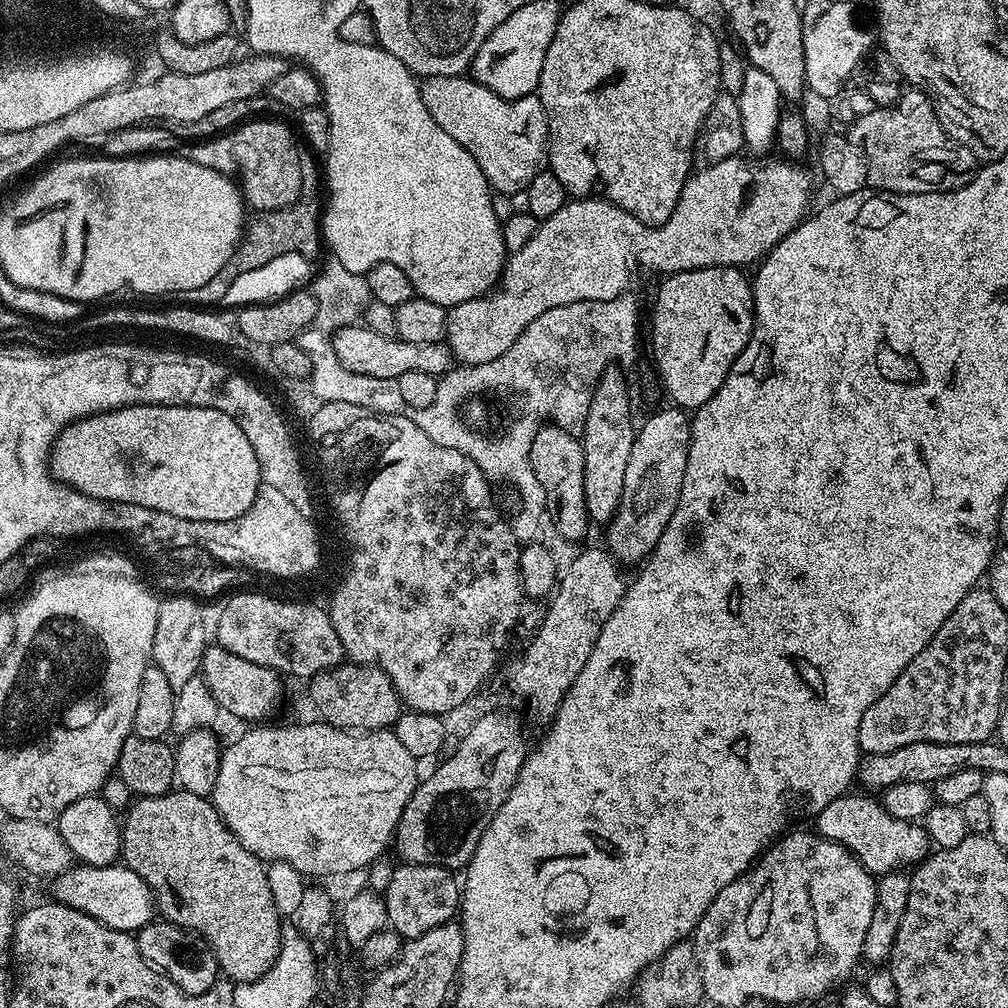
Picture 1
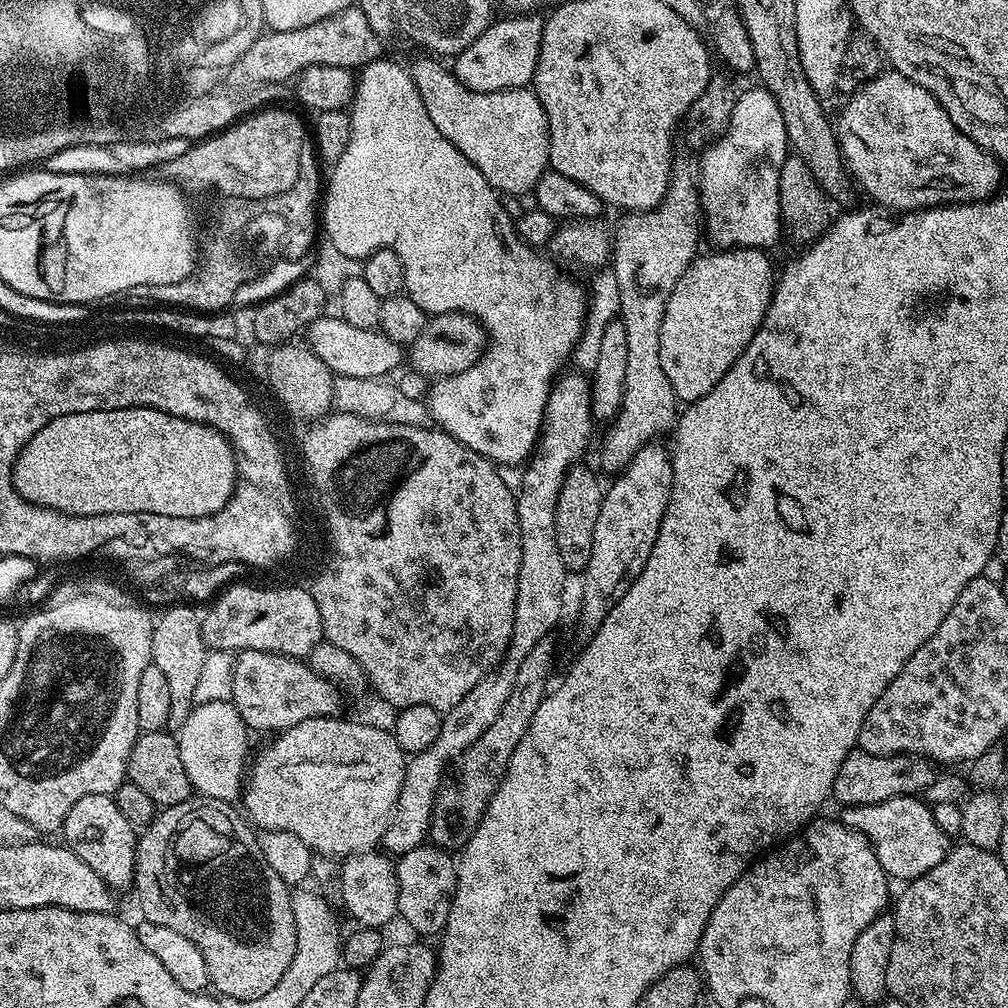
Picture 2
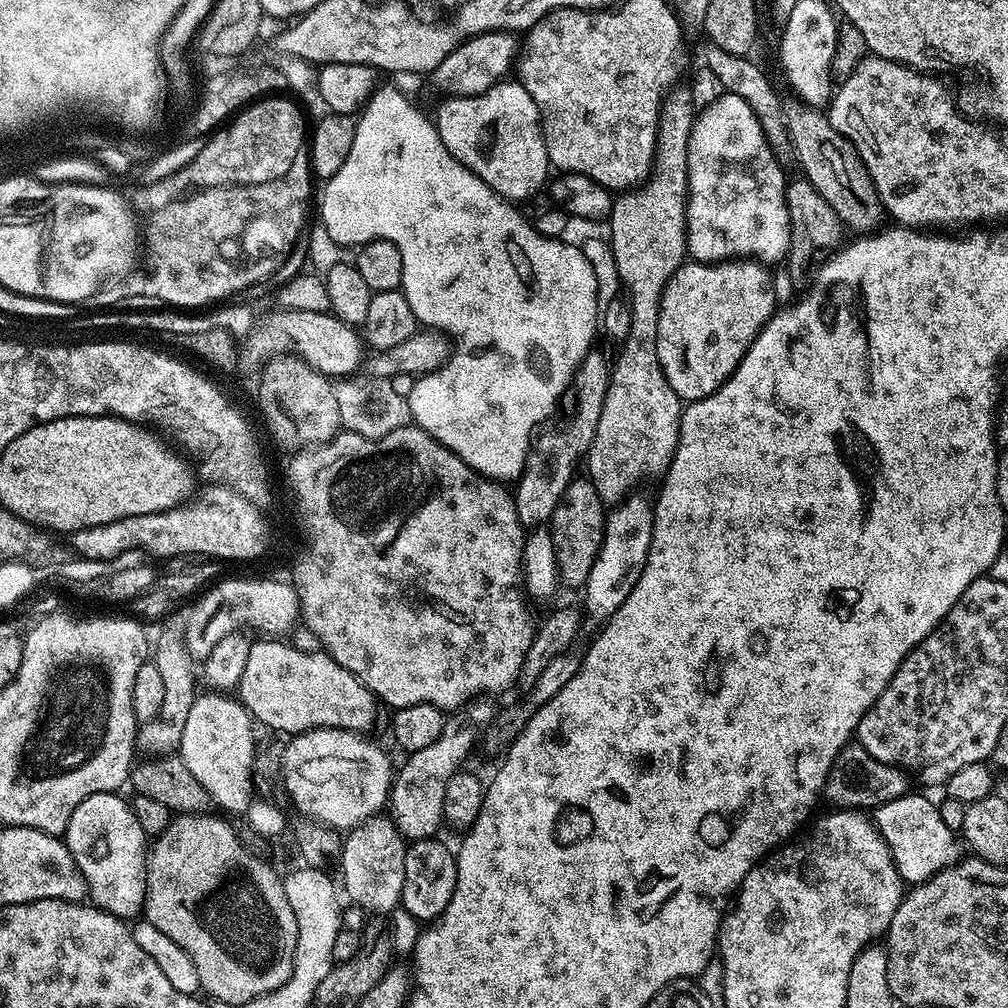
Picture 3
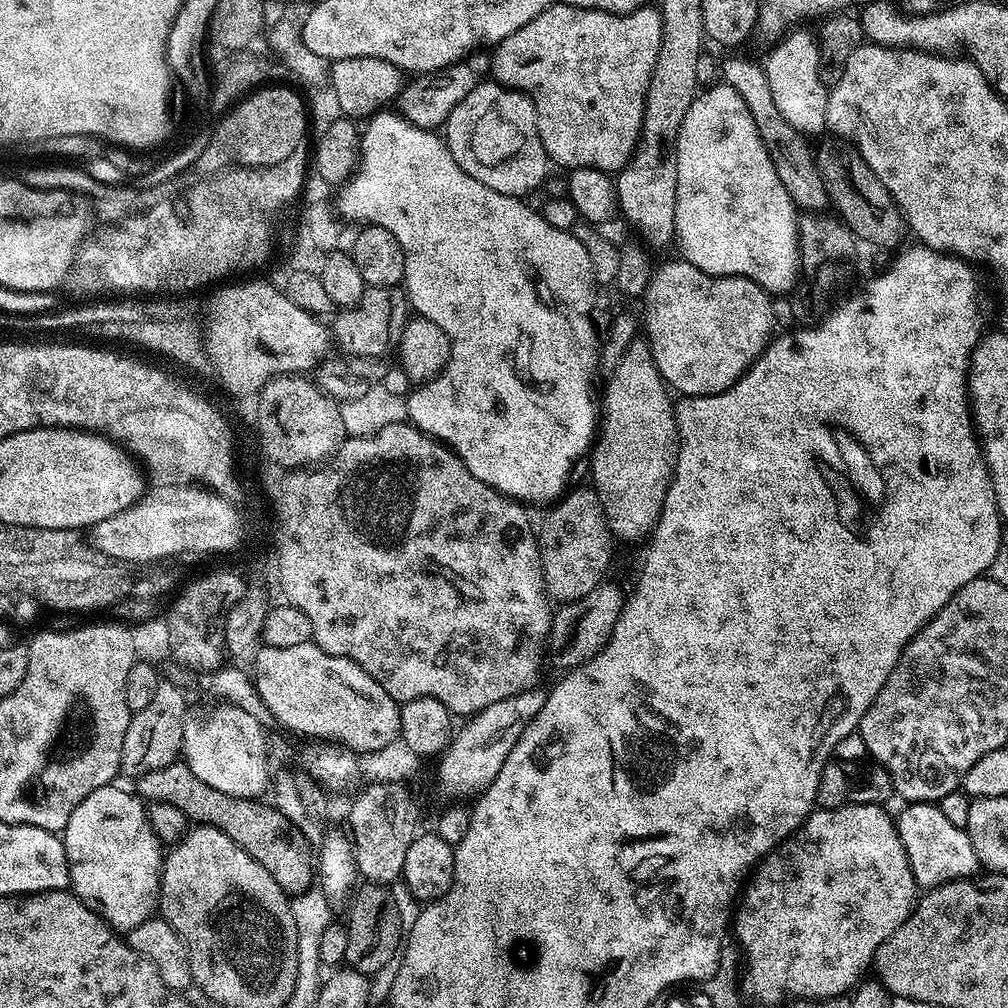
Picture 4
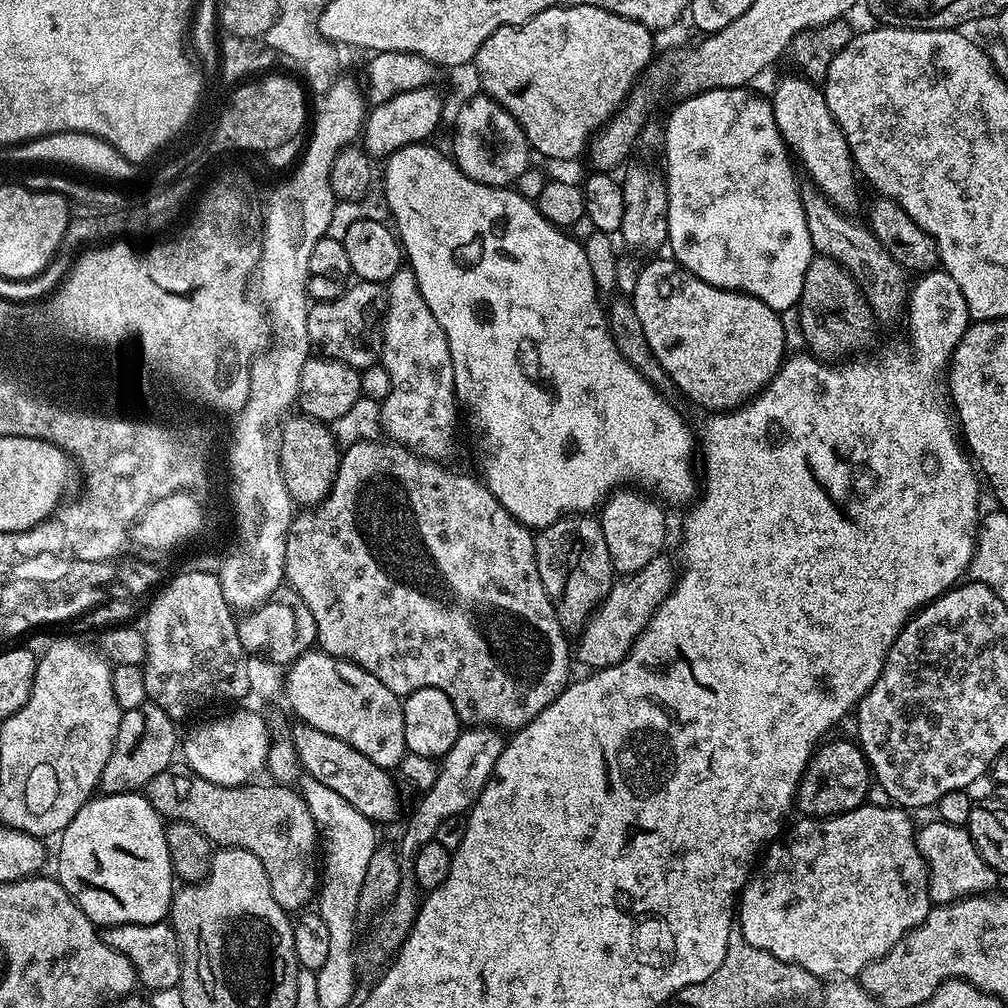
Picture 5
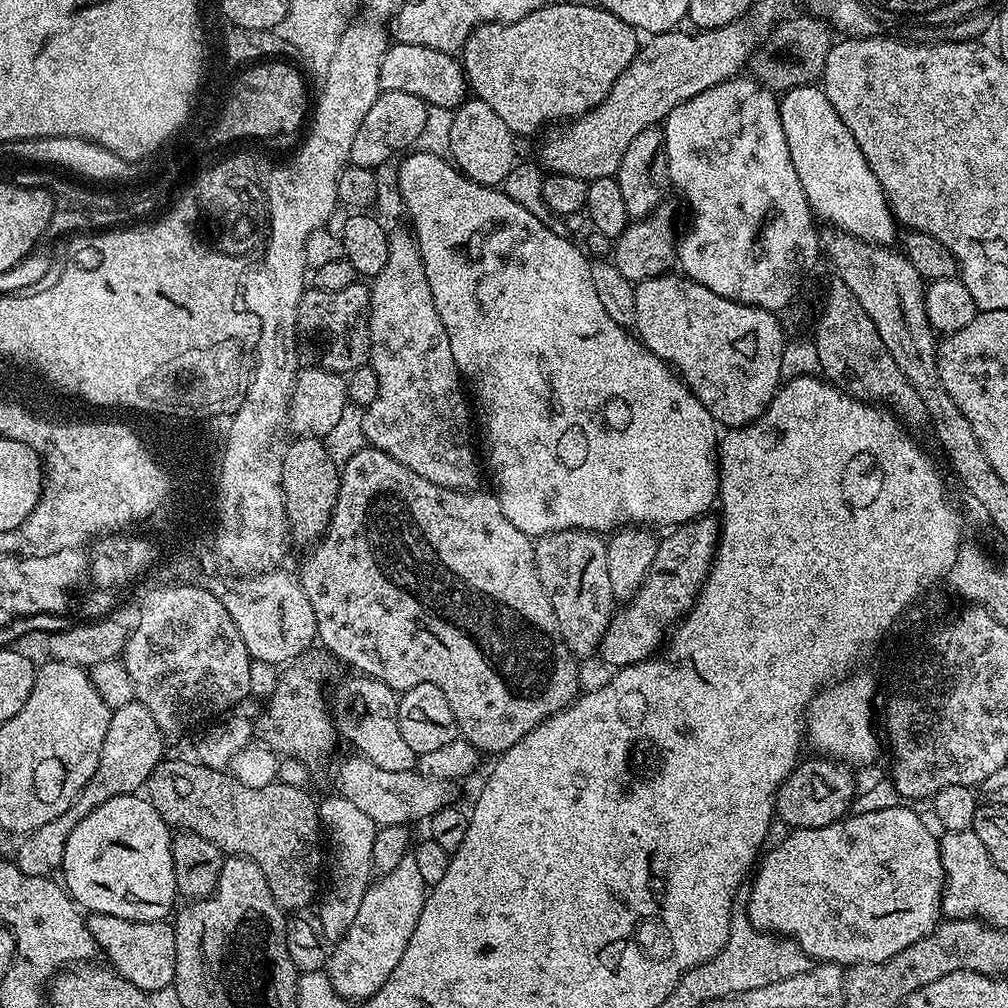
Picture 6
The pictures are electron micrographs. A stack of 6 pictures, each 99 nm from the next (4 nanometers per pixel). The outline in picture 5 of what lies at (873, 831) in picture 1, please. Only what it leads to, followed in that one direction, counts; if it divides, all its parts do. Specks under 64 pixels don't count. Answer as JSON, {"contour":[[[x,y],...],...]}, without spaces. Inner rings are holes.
{"contour":[[[933,818],[929,824],[919,825],[916,845],[928,867],[928,899],[933,905],[949,904],[969,894],[984,894],[995,889],[992,887],[998,874],[985,862],[982,854],[978,854],[967,827]]]}

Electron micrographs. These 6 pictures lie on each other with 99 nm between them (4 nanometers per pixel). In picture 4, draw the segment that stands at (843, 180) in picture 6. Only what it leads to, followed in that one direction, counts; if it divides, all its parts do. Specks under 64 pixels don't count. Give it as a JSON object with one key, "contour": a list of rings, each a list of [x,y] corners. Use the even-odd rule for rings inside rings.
{"contour":[[[800,30],[789,31],[783,37],[785,40],[768,57],[763,57],[762,63],[782,118],[786,118],[786,122],[790,122],[794,130],[813,134],[812,132],[825,131],[828,122],[829,89],[818,78],[817,37],[813,33],[811,36],[808,32],[796,31]]]}

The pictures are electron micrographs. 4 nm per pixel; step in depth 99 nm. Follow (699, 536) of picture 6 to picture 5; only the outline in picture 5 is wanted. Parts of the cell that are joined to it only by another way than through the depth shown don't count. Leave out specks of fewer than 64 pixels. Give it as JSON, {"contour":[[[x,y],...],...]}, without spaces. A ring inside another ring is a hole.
{"contour":[[[657,558],[642,570],[613,579],[610,591],[582,625],[580,641],[574,644],[575,659],[577,656],[588,670],[609,668],[622,662],[637,637],[647,628],[656,607],[668,596],[673,583],[674,576],[668,573],[668,564],[664,558]]]}

